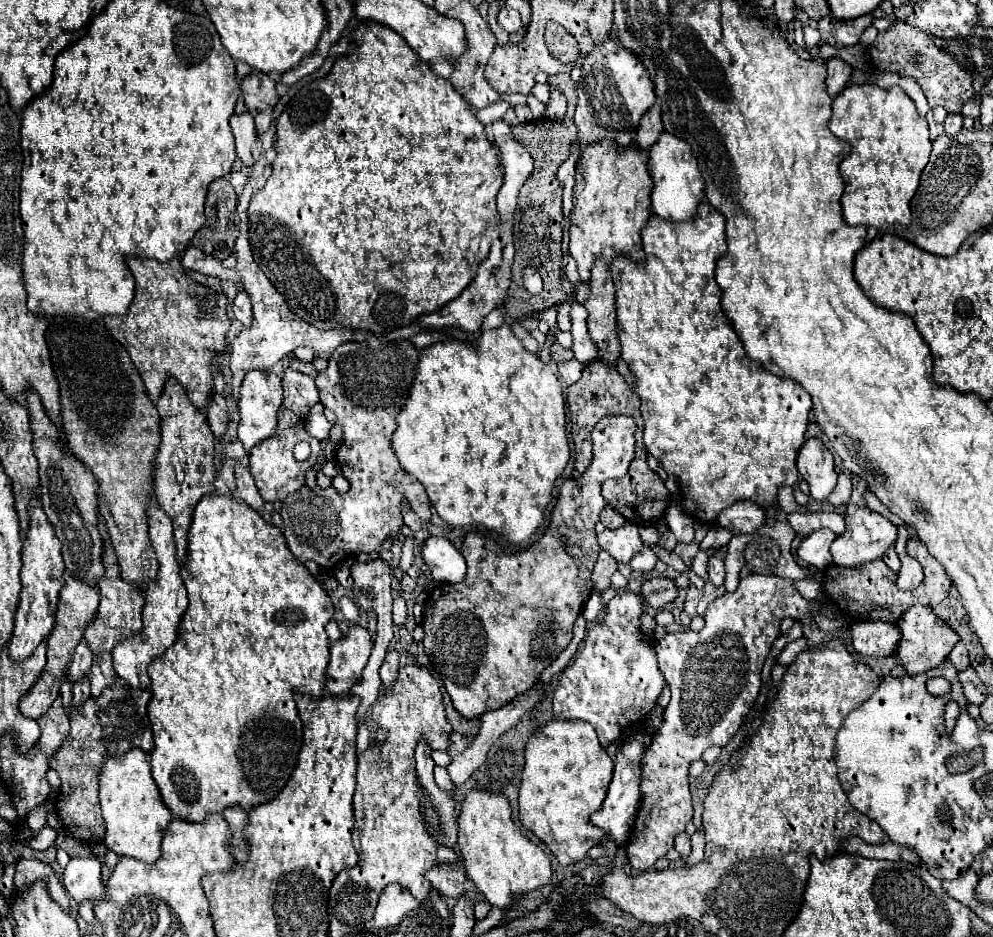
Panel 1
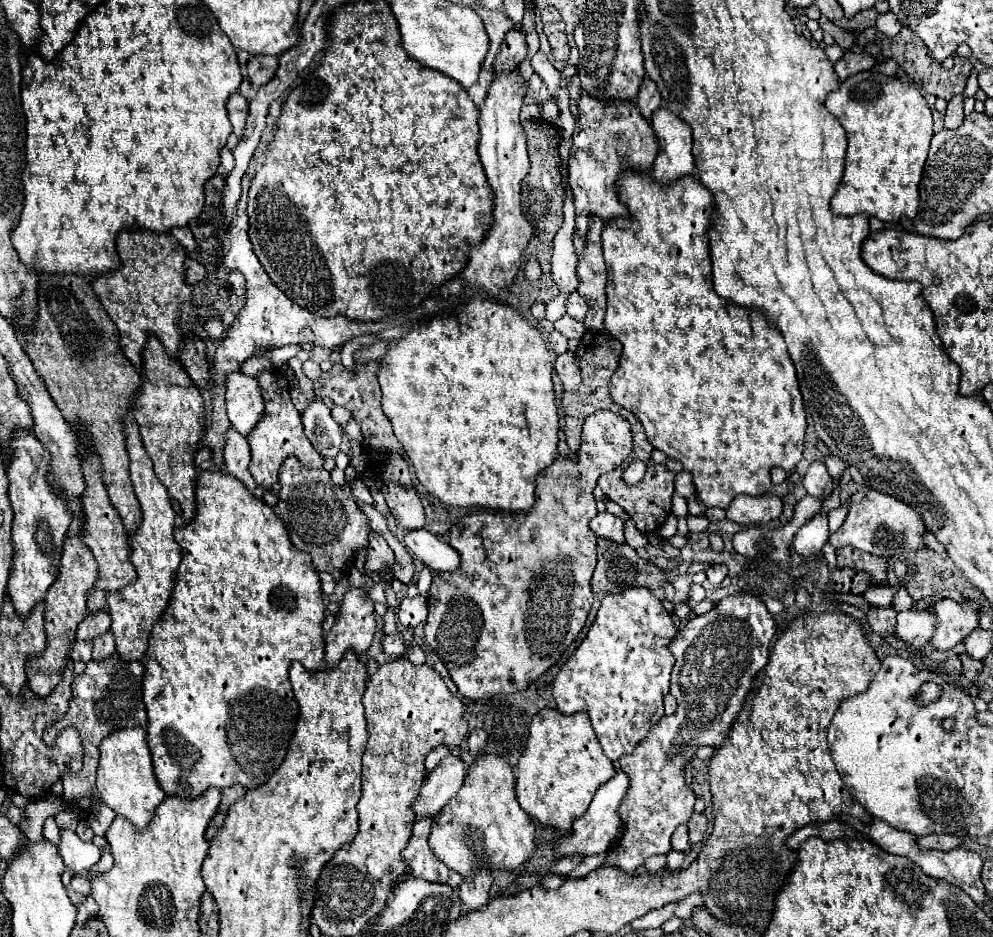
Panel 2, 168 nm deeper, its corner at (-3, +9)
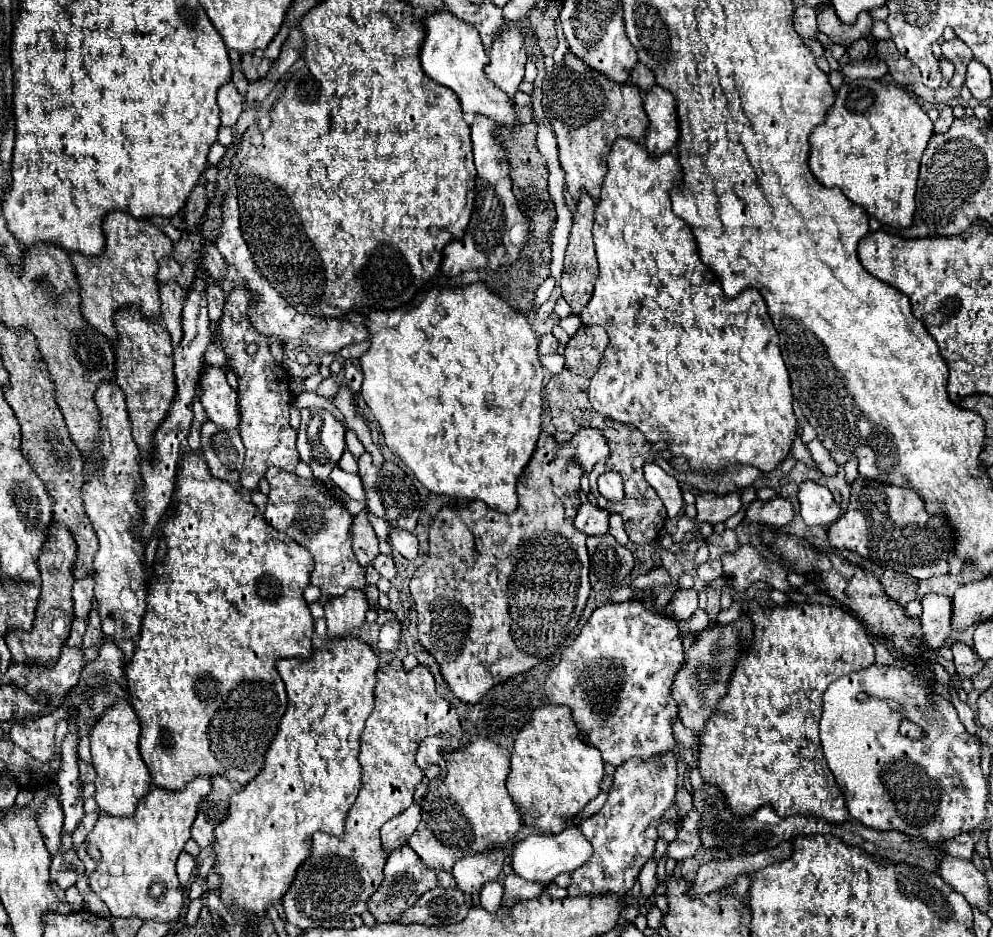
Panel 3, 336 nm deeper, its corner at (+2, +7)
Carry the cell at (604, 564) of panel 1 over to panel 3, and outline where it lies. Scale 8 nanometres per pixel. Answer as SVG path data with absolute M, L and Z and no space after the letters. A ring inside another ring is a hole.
M613 535L587 537L587 551L591 559L591 587L597 593L613 593L623 585L635 567L633 553L619 545Z

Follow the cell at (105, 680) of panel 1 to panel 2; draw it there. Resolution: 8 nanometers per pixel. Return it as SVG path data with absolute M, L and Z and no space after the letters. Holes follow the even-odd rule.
M108 631L108 633L102 633L100 637L94 637L94 651L92 651L92 659L94 661L102 661L104 657L110 657L110 655L114 655L114 651L116 651L116 647L114 647L114 637L112 637L112 633Z

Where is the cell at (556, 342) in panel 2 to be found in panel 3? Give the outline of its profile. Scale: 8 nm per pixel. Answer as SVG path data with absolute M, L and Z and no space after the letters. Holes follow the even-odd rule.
M551 333L543 335L541 345L539 345L539 351L541 351L543 355L547 355L547 353L555 353L555 351L557 351L557 347L559 347L559 343L557 343L557 339L555 339Z

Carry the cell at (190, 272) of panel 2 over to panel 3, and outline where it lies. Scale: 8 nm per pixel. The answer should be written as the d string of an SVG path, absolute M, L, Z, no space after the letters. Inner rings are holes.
M173 257L163 259L161 265L159 265L159 283L171 281L171 279L175 279L177 275L181 275L181 263L177 263Z

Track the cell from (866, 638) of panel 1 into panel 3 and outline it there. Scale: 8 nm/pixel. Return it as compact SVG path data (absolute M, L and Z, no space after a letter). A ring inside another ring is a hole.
M925 595L923 597L923 615L921 615L921 629L923 639L921 645L929 649L941 649L945 639L951 635L949 627L949 613L951 613L951 599L945 595Z

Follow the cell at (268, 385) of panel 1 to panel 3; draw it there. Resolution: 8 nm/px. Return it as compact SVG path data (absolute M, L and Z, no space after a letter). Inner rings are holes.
M211 367L201 375L201 403L207 417L223 429L237 429L239 423L239 393L227 383L221 367Z

